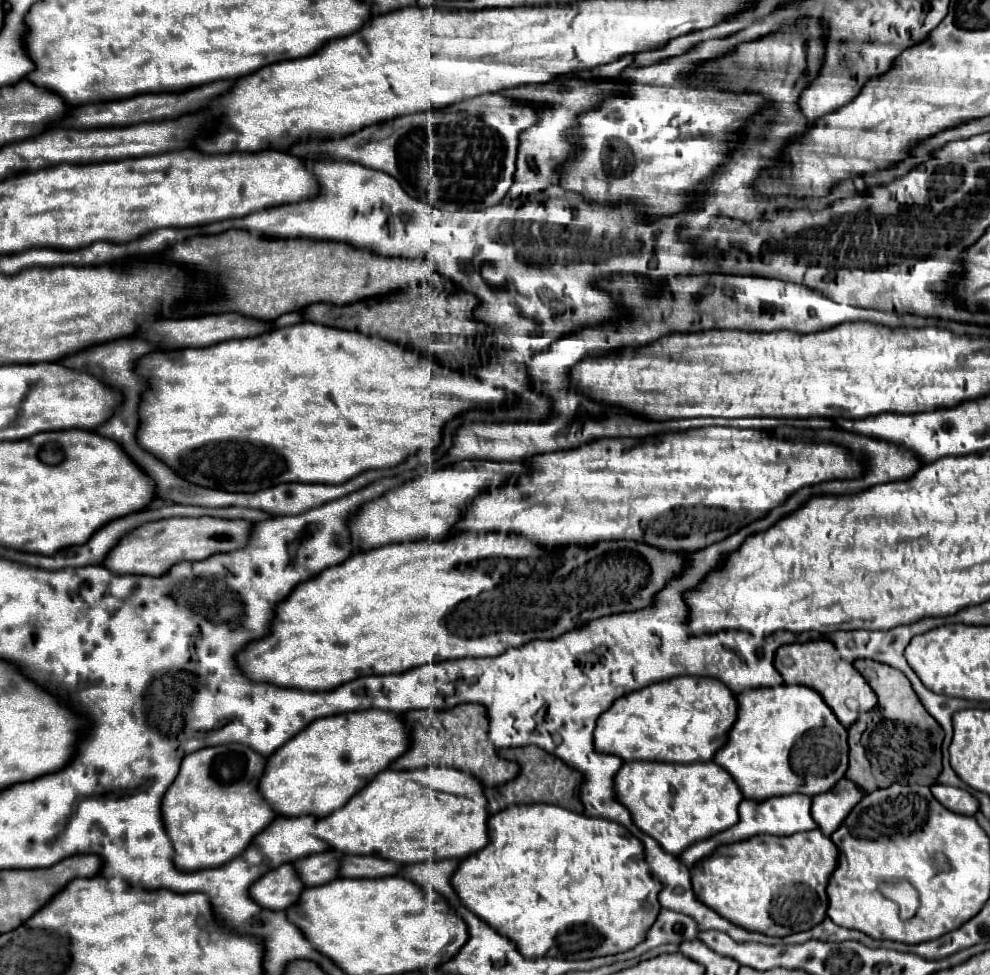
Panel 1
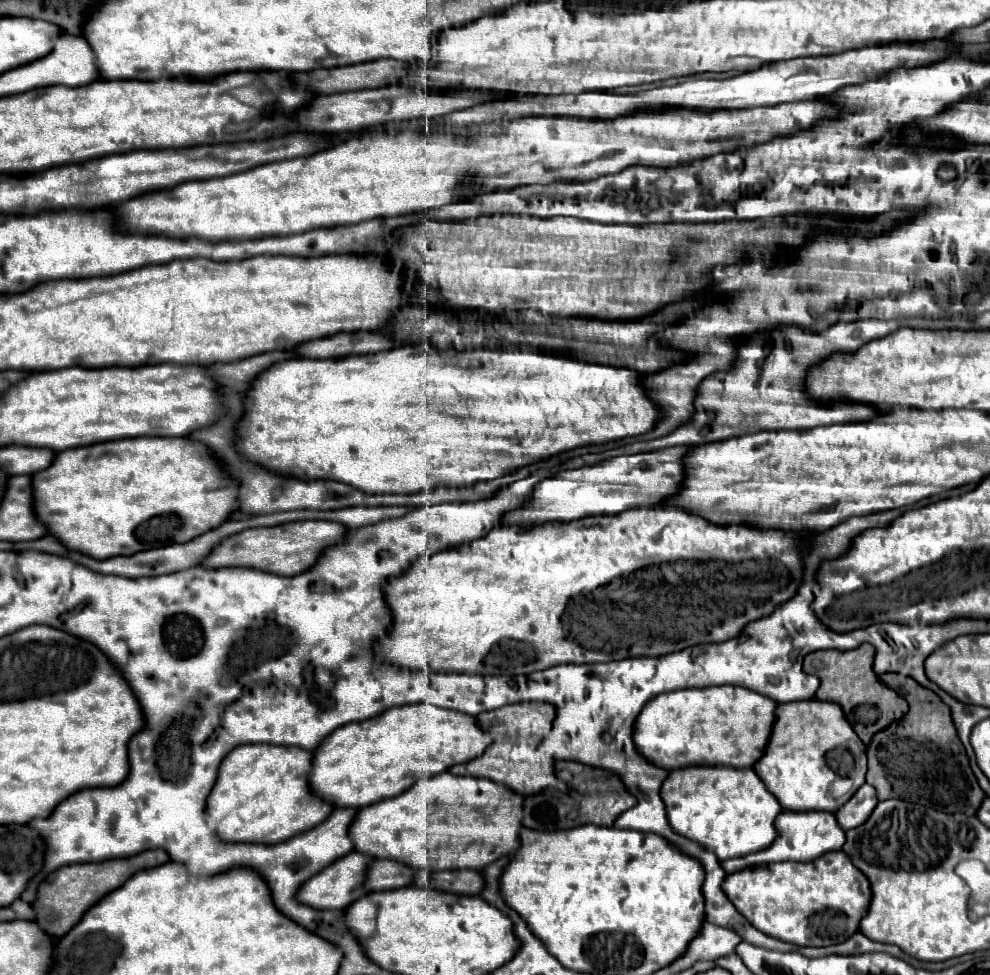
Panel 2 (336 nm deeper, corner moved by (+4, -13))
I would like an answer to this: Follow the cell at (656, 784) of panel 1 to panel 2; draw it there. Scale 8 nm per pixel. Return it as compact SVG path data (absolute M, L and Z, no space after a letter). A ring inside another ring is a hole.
M682 767L668 773L660 787L666 819L678 835L708 847L720 861L766 849L776 839L774 819L782 811L776 797L752 769Z

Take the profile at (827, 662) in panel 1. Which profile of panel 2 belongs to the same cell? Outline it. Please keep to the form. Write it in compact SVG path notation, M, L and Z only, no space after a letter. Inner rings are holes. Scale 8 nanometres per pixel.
M862 643L856 649L850 651L814 651L808 657L804 657L802 665L818 665L818 679L820 687L816 691L816 699L824 701L836 701L856 731L856 735L862 739L862 743L870 743L872 735L880 731L882 727L888 727L892 721L900 719L908 711L908 703L904 697L900 697L894 689L882 685L874 671L872 671L872 659L874 659L874 647L870 643Z

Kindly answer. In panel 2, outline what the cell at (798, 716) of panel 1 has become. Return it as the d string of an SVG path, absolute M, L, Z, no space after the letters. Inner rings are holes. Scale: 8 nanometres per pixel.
M808 699L808 701L792 701L792 703L780 703L776 709L776 721L768 739L768 745L764 749L764 755L754 763L756 775L764 781L766 789L778 799L780 807L784 811L836 811L840 809L848 797L832 799L826 795L828 785L834 781L838 767L842 765L838 759L842 755L854 755L854 791L864 783L864 773L866 773L866 747L858 739L858 735L852 731L850 723L844 719L844 713L838 703L832 701L818 701L818 699Z

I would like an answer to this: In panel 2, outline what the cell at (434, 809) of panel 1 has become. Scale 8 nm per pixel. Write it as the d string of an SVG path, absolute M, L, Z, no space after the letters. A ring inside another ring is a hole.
M448 771L434 777L418 779L398 797L362 807L348 835L354 851L364 855L383 855L374 859L392 859L414 869L474 869L480 871L488 863L512 853L518 845L522 795L494 785L486 779L456 777ZM464 785L464 789L454 787ZM516 803L516 813L514 813Z

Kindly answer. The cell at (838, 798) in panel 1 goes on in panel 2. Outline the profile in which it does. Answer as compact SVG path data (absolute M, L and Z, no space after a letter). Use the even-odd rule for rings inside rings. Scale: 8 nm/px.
M864 783L864 787L860 787L850 797L850 801L844 803L840 807L840 811L836 811L836 821L840 823L840 827L844 827L844 831L858 827L870 817L870 813L874 811L876 805L878 805L876 791Z

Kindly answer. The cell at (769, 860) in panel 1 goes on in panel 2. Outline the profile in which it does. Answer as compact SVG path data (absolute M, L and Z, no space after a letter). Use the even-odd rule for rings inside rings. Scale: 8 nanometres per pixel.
M830 851L812 863L784 861L742 869L728 875L722 889L736 909L764 935L810 947L842 943L848 935L854 935L870 903L868 879L842 851Z

